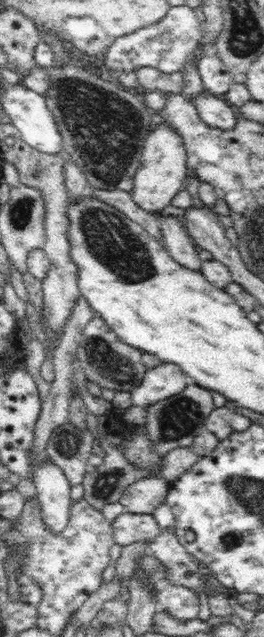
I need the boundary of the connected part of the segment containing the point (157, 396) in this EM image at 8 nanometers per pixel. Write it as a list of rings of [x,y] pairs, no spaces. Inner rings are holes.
[[[162,363],[158,364],[155,368],[147,369],[142,378],[143,382],[140,382],[131,393],[132,405],[138,407],[147,408],[148,406],[154,406],[158,402],[162,402],[172,396],[181,394],[189,384],[192,382],[182,373],[182,370],[174,363]]]

